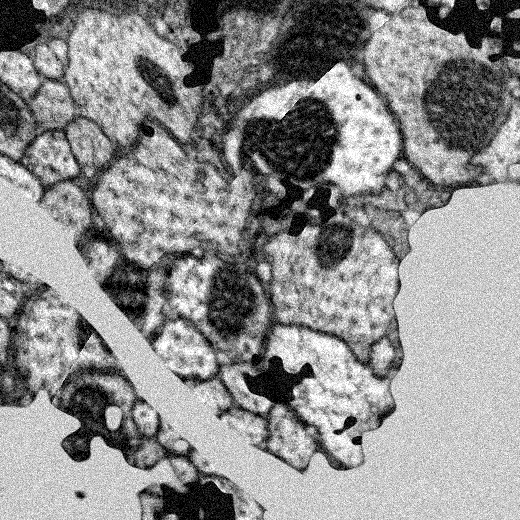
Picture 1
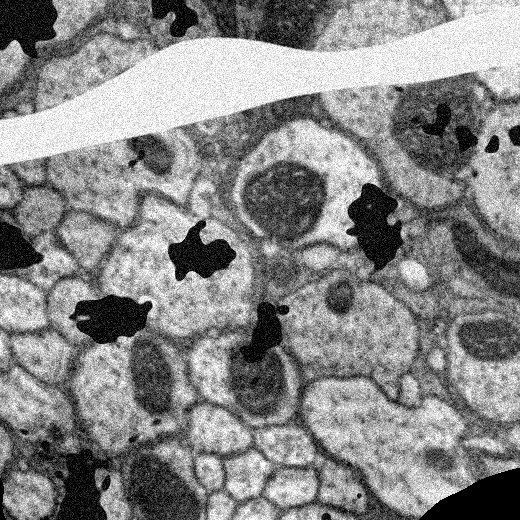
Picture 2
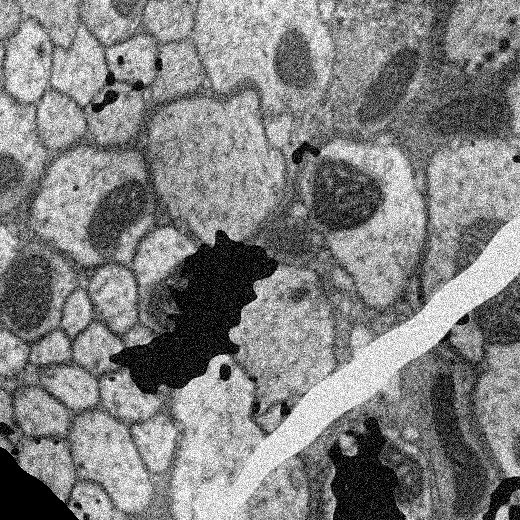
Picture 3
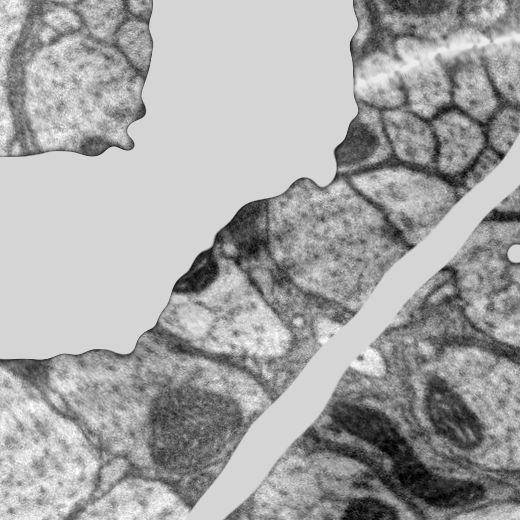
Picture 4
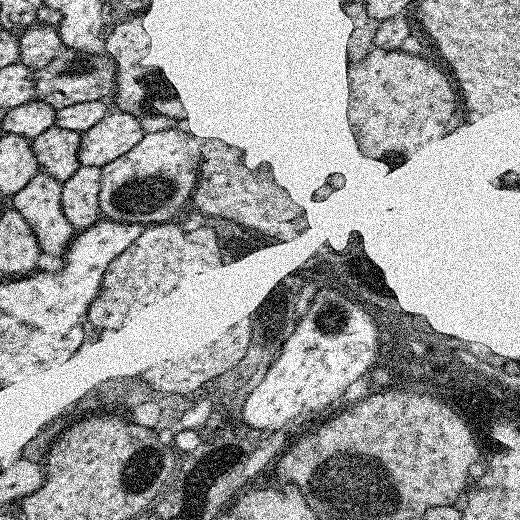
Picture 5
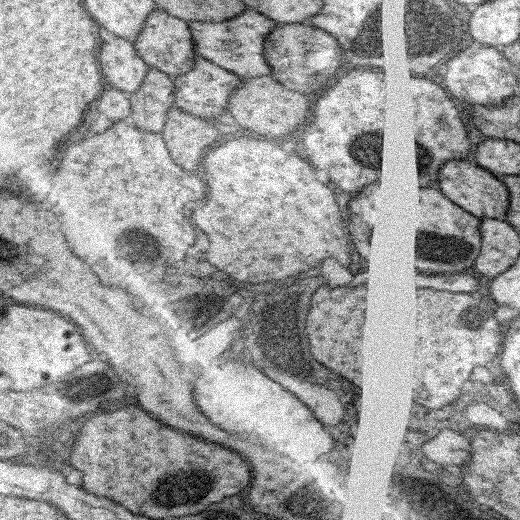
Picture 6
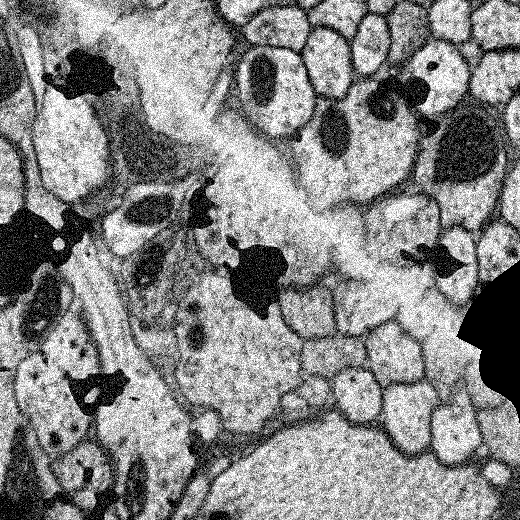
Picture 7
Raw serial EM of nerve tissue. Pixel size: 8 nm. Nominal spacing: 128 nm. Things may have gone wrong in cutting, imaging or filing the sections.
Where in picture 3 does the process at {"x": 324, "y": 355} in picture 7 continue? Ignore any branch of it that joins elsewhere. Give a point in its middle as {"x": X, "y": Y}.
{"x": 172, "y": 18}

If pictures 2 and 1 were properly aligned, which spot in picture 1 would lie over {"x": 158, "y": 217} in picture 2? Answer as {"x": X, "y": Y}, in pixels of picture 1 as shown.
{"x": 166, "y": 156}

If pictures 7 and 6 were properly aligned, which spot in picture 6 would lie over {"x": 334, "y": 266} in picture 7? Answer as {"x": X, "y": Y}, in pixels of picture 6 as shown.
{"x": 249, "y": 140}

